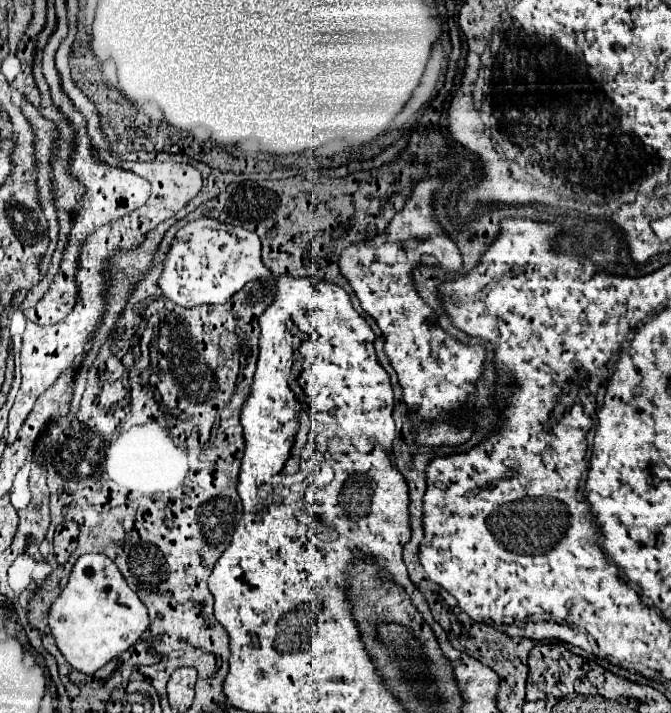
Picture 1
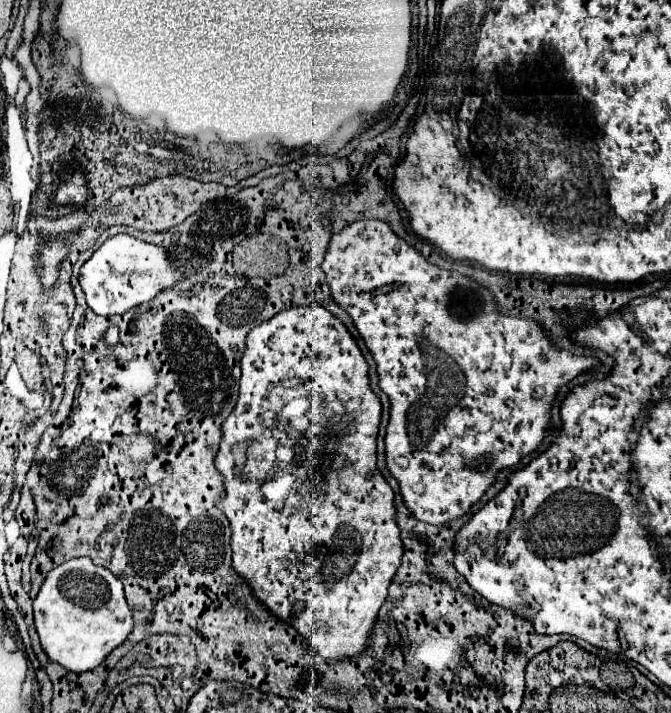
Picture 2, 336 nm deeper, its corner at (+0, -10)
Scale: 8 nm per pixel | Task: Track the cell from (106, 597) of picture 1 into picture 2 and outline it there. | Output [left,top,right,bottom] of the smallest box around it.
[33,557,133,673]

